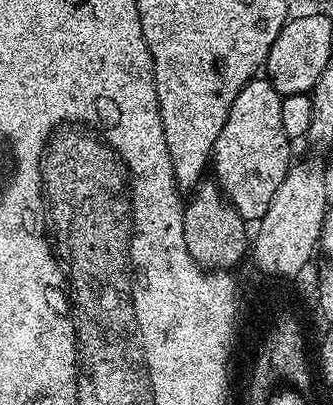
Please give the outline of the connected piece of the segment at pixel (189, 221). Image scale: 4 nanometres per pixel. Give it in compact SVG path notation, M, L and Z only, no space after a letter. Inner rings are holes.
M201 182L196 185L194 195L196 197L192 201L184 204L184 237L190 258L194 258L194 262L205 270L232 270L243 256L249 255L249 225L224 197L219 184Z

